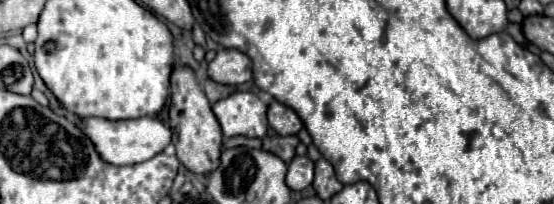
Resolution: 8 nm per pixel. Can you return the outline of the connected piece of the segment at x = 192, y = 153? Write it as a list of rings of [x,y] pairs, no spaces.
[[[175,67],[173,75],[171,75],[171,107],[169,107],[169,125],[173,131],[173,145],[177,147],[177,159],[195,175],[207,175],[213,173],[219,167],[219,157],[221,157],[221,149],[223,149],[223,131],[219,129],[219,121],[211,111],[211,105],[205,97],[205,93],[201,91],[195,73],[189,67]]]

